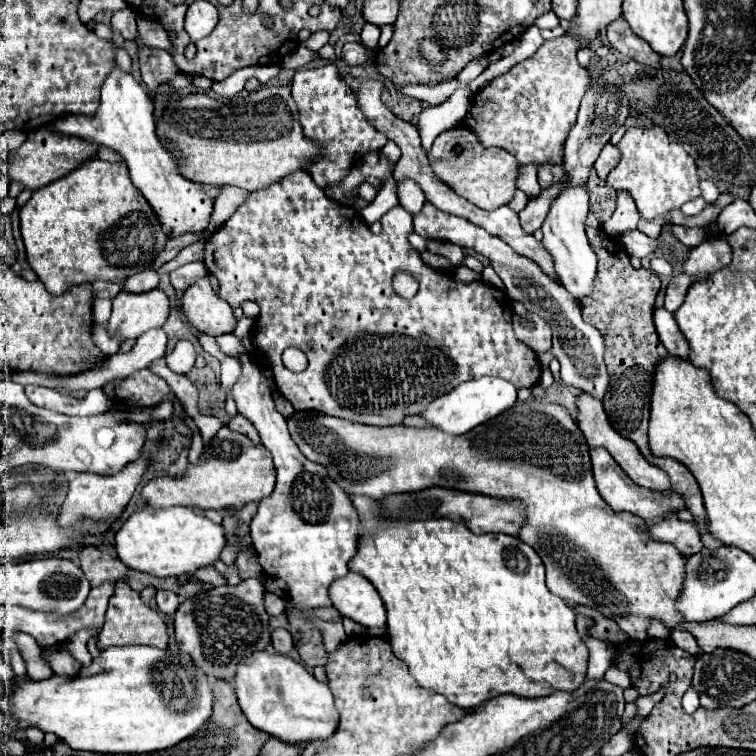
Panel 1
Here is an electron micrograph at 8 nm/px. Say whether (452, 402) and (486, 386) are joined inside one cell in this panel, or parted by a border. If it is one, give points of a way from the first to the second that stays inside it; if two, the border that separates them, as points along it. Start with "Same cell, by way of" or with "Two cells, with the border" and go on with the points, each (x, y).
Same cell, by way of (476, 402)

